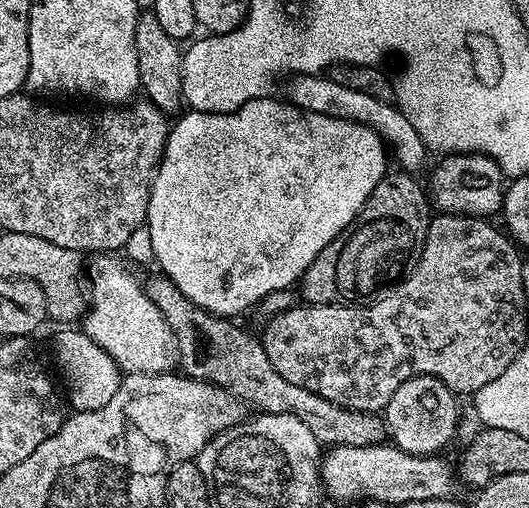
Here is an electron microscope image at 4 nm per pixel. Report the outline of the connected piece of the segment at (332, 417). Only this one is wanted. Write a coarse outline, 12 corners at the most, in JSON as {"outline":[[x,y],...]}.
{"outline":[[171,281],[157,303],[180,369],[255,410],[296,415],[323,447],[387,440],[272,367],[237,320],[195,309]]}

